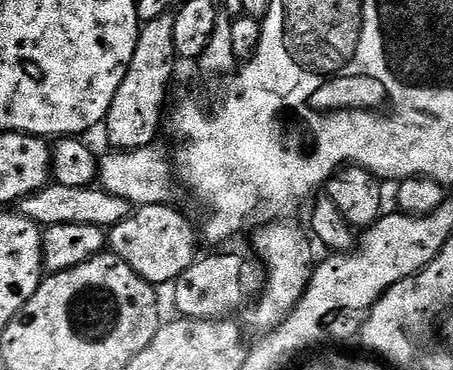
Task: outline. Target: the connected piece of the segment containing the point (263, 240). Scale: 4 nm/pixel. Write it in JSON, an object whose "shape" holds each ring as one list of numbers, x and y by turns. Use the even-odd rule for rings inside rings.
{"shape":[[269,221,254,236,254,248,266,266,266,286,262,296,250,308,243,307,238,316,243,327,253,326,257,332,271,331,293,312,301,300,314,269,313,241,296,226,295,221],[312,243,312,244,311,244]]}

